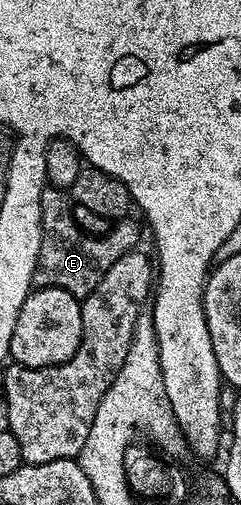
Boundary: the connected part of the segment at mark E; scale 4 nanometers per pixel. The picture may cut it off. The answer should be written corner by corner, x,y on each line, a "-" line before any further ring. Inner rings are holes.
45,187
40,194
40,226
42,237
38,247
38,264
34,267
34,288
59,288
68,294
85,298
101,282
102,276
126,252
139,247
138,228
133,219
121,220
112,231
91,234
82,231
74,221
69,195
61,188

